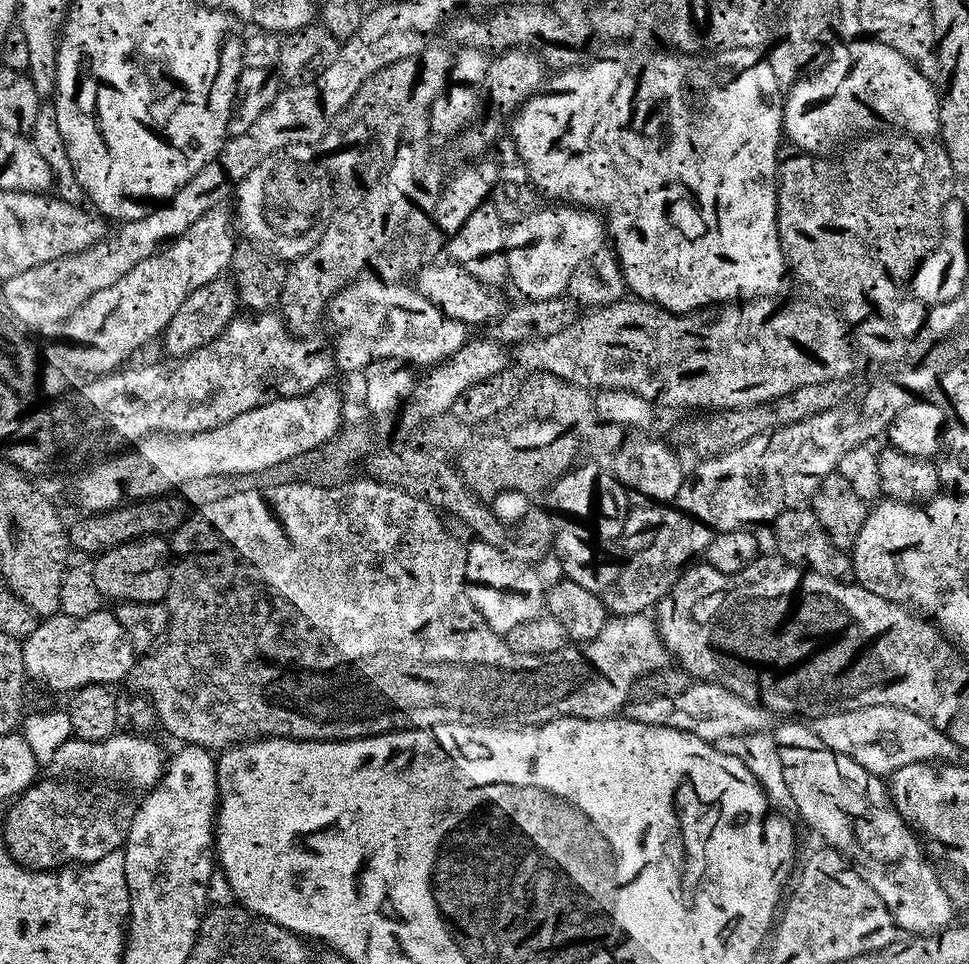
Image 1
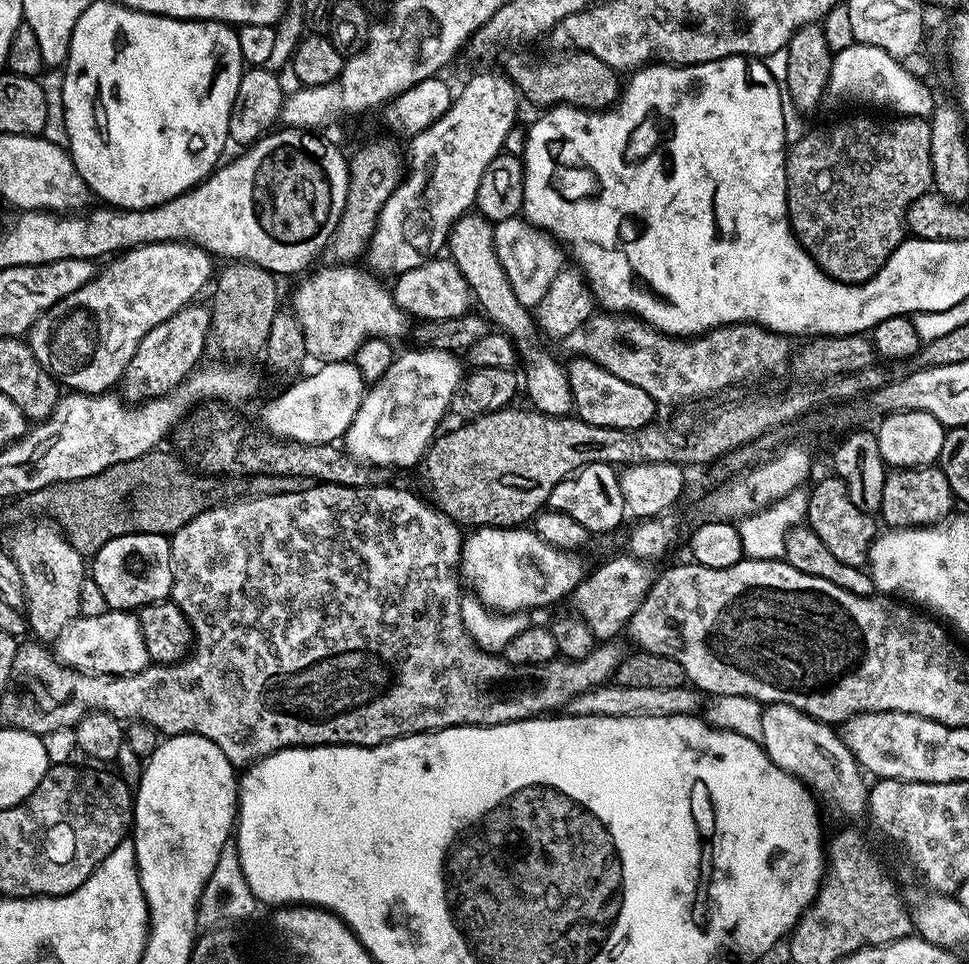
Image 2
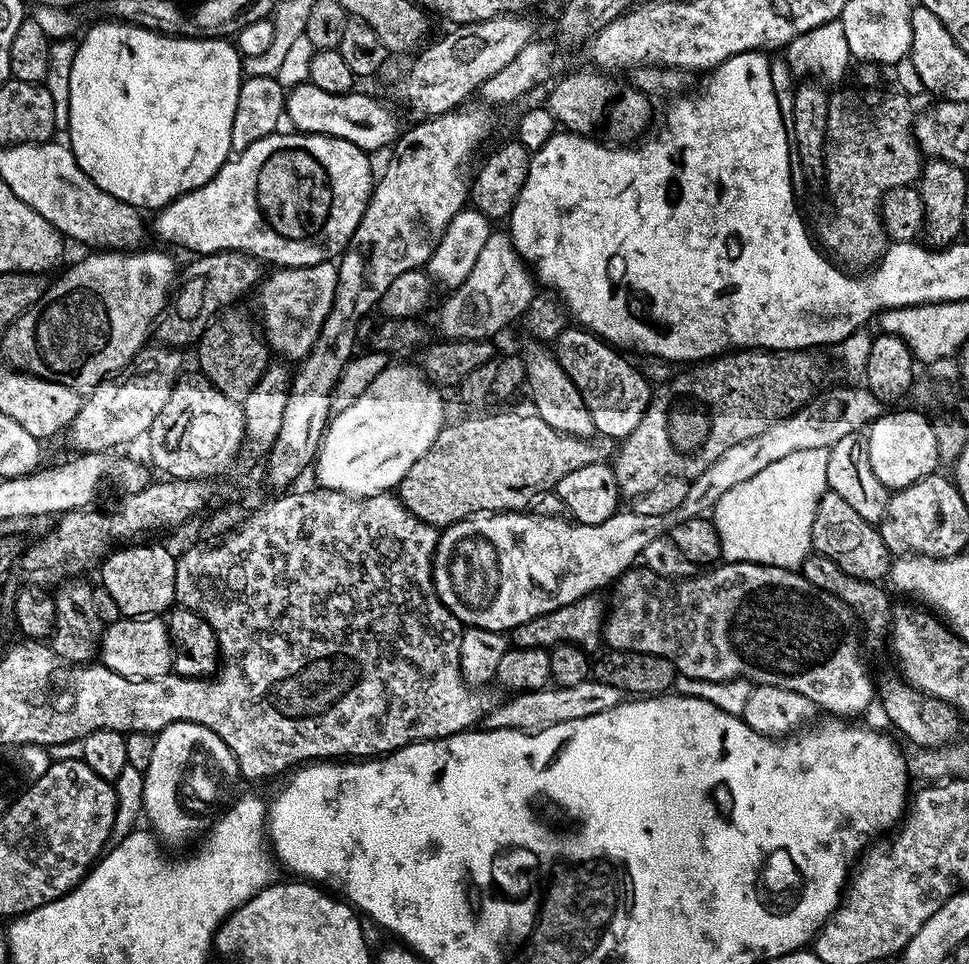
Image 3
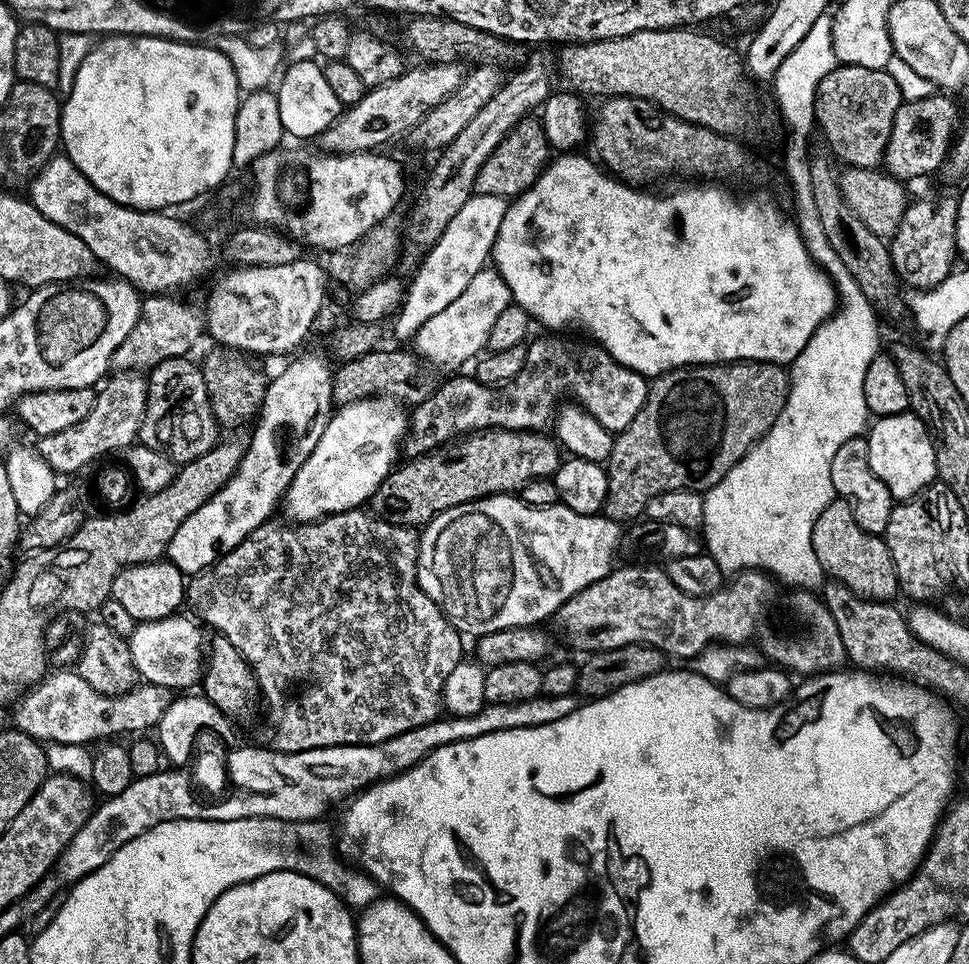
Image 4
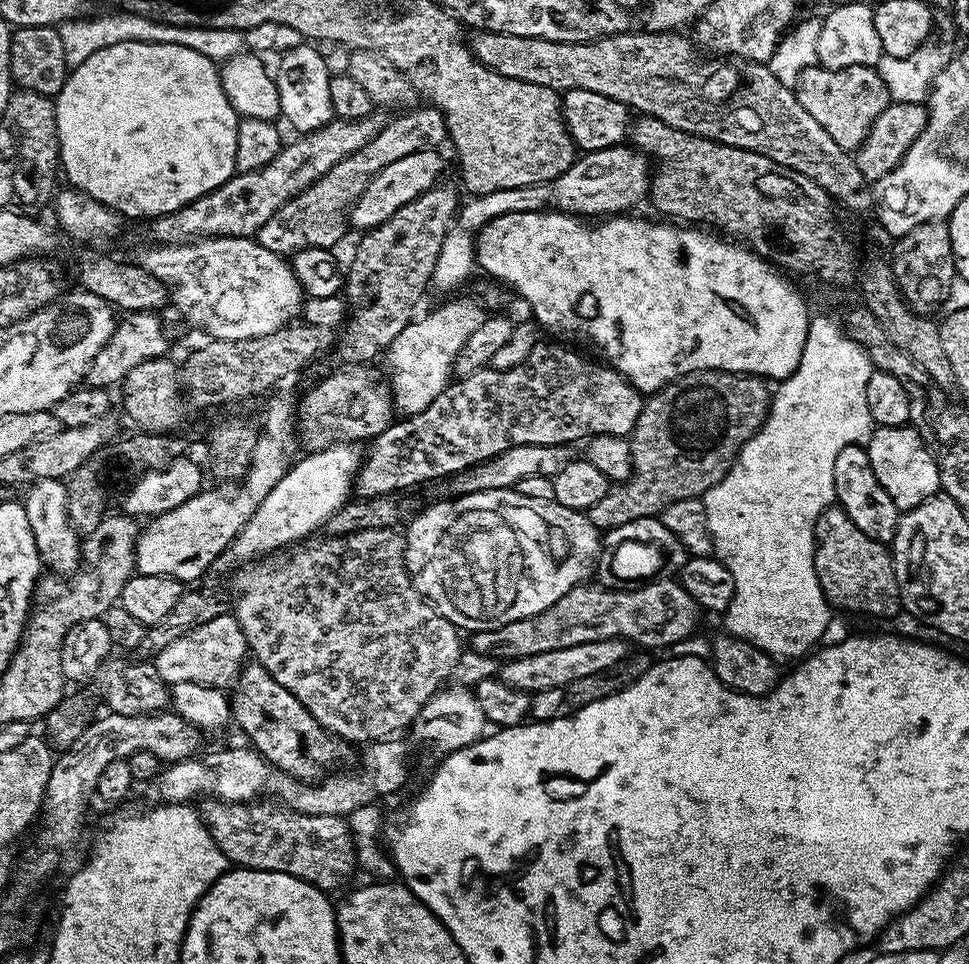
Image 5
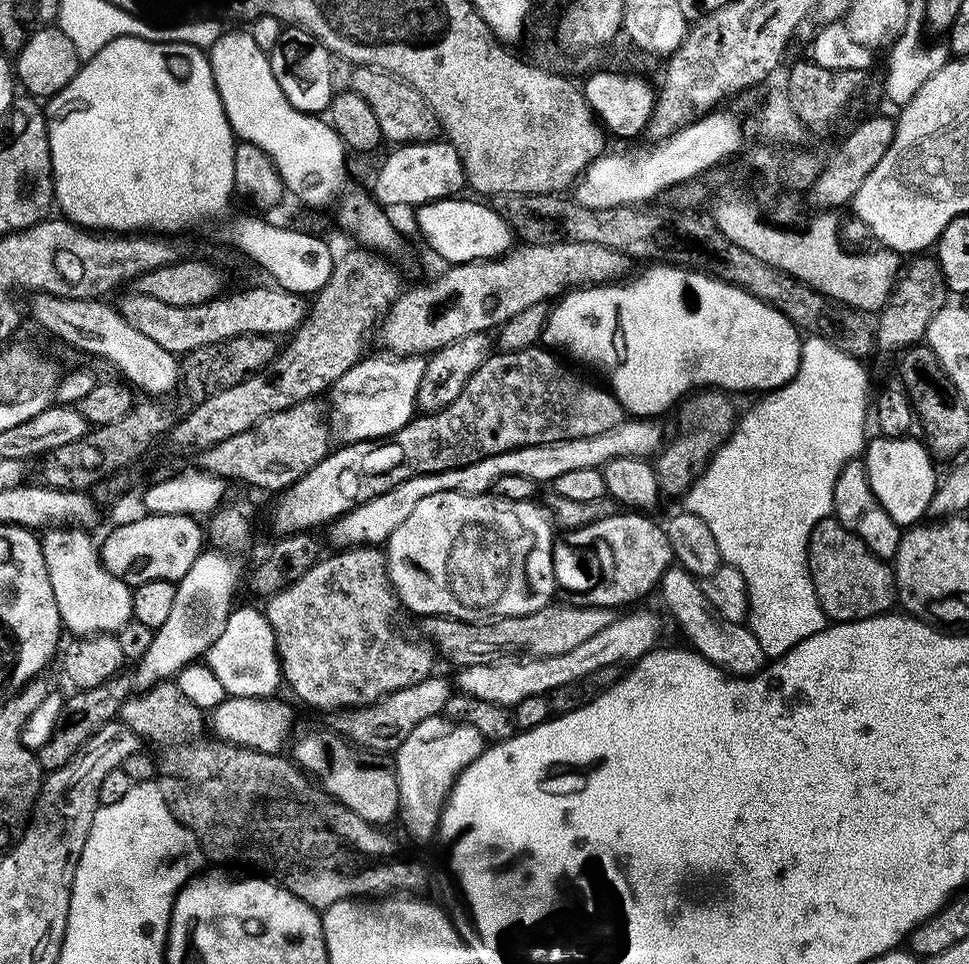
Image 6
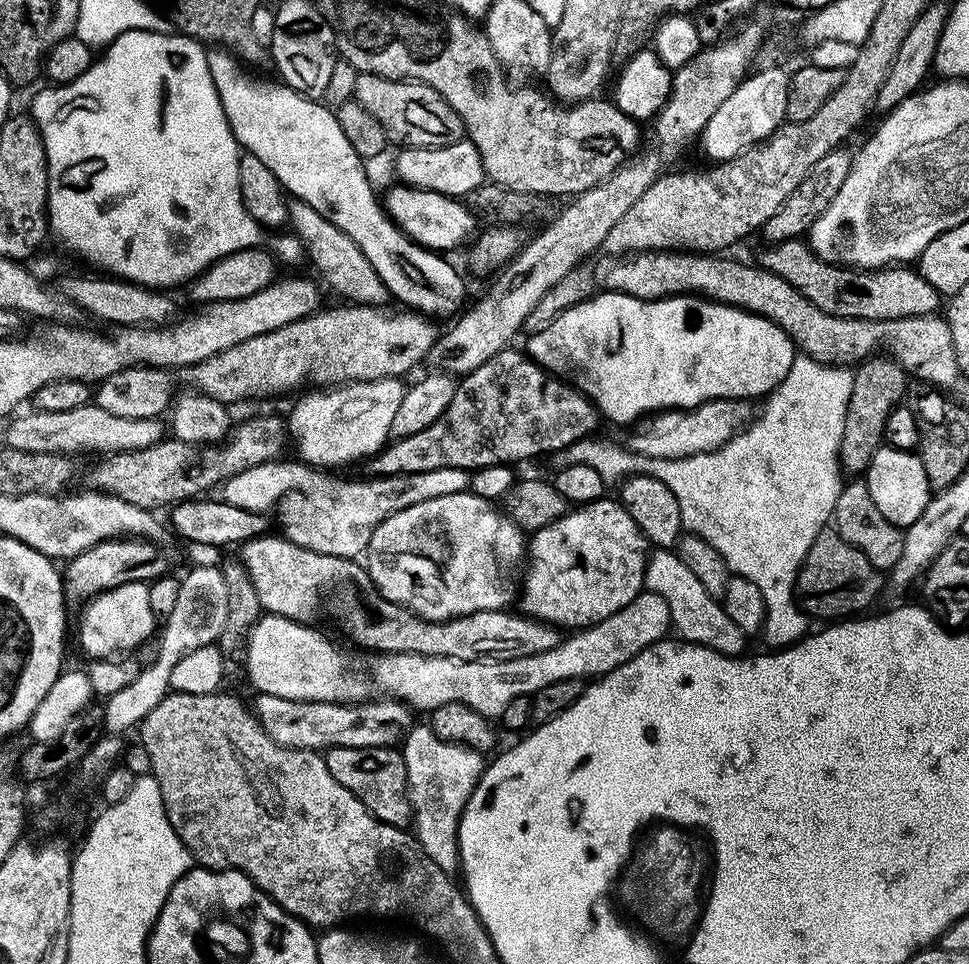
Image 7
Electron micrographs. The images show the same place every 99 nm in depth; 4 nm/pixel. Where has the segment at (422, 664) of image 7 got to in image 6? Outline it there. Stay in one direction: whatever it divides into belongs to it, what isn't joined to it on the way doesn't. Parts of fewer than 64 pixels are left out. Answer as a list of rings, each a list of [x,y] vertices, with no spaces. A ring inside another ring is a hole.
[[[632,612],[629,616],[617,615],[606,630],[594,634],[587,642],[582,642],[575,650],[567,654],[554,654],[541,660],[535,658],[513,658],[495,664],[475,664],[457,671],[455,683],[460,683],[461,693],[482,698],[486,702],[515,706],[522,698],[551,694],[558,686],[566,686],[566,682],[581,680],[593,670],[602,670],[602,666],[631,665],[640,660],[647,652],[657,647],[656,639],[660,636],[660,620],[652,612]]]

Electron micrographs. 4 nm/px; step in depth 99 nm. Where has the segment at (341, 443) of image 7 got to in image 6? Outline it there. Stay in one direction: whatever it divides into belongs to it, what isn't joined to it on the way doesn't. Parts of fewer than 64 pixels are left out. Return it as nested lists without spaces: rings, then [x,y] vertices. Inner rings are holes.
[[[392,354],[383,355],[361,359],[346,370],[330,389],[330,420],[335,427],[337,424],[344,428],[345,441],[379,442],[402,430],[402,426],[406,426],[417,415],[416,395],[423,376],[421,361],[416,358],[397,358]]]

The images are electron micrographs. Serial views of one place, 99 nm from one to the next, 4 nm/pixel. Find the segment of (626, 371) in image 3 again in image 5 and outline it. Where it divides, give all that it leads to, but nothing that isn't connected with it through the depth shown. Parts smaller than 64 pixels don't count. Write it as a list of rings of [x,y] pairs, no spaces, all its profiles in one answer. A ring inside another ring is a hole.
[[[537,342],[534,350],[530,350],[530,354],[526,358],[526,362],[522,362],[518,366],[514,366],[510,370],[498,370],[491,366],[480,366],[475,371],[461,375],[461,380],[453,379],[445,388],[442,394],[438,394],[438,398],[434,398],[434,402],[430,402],[430,406],[426,406],[426,410],[422,410],[413,416],[405,415],[404,420],[397,419],[392,423],[382,435],[377,436],[371,441],[369,452],[360,466],[360,471],[356,473],[354,481],[354,492],[357,497],[367,498],[369,496],[389,496],[397,494],[403,488],[412,488],[415,484],[424,484],[427,480],[440,480],[443,476],[449,478],[455,477],[457,474],[467,472],[470,468],[491,460],[499,452],[504,452],[508,448],[514,446],[526,446],[527,444],[547,444],[549,446],[557,446],[556,444],[568,444],[571,440],[583,441],[585,438],[594,436],[623,436],[631,437],[634,426],[638,422],[640,412],[644,409],[645,401],[642,399],[641,393],[636,391],[633,384],[629,384],[615,368],[607,363],[599,362],[595,364],[592,360],[587,360],[584,356],[579,356],[572,348],[563,348],[560,344],[544,344],[545,342]]]

